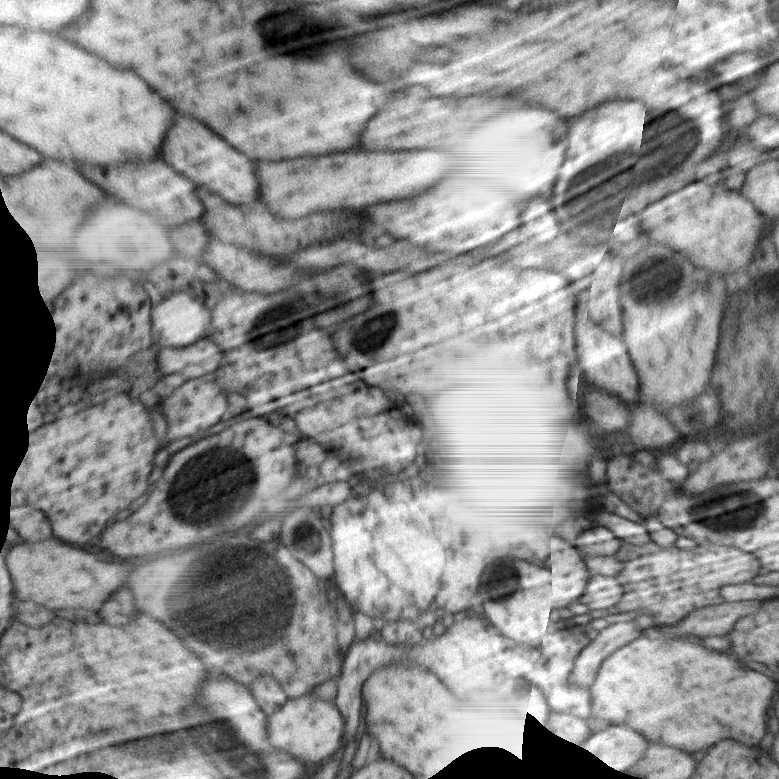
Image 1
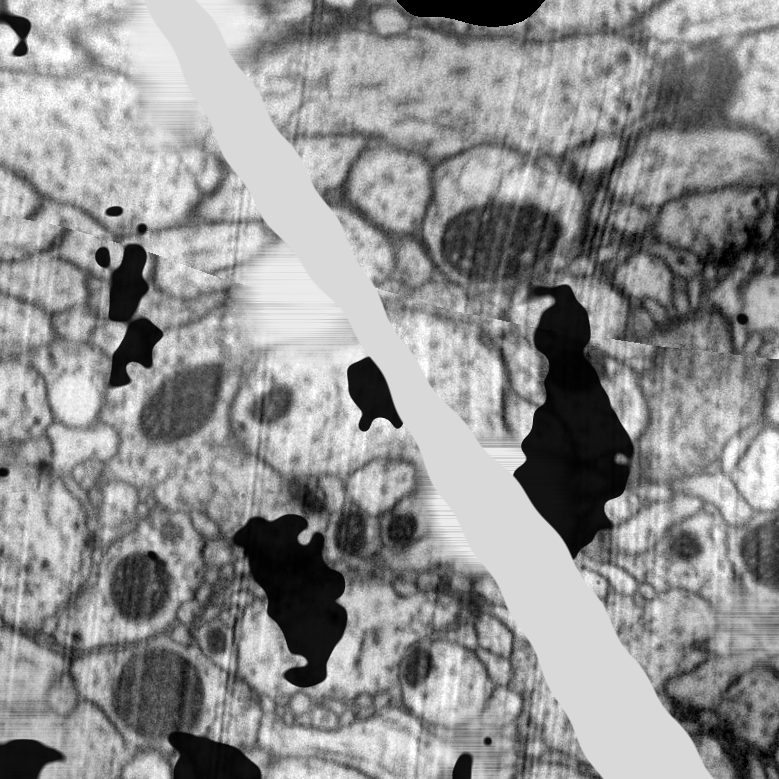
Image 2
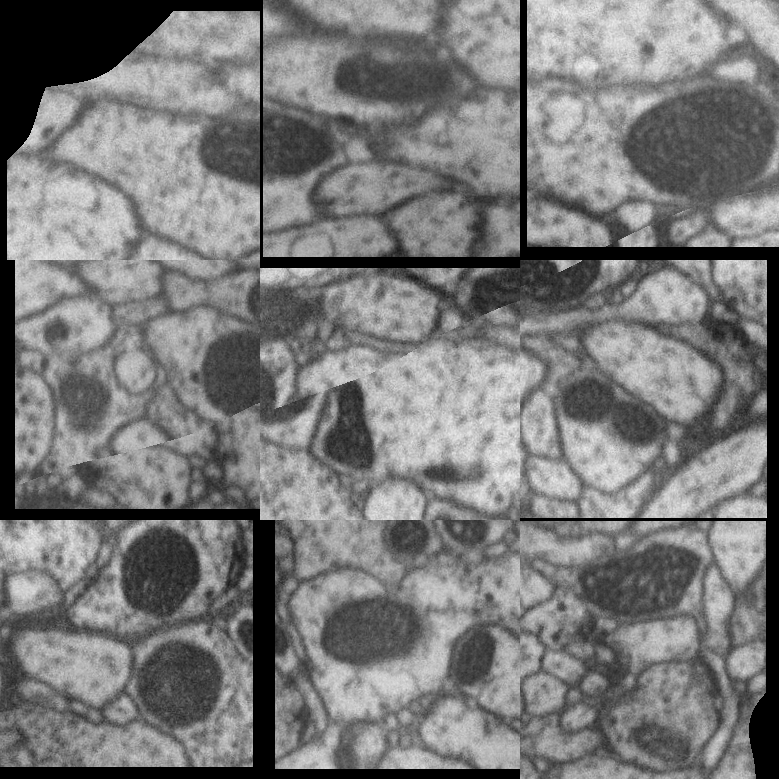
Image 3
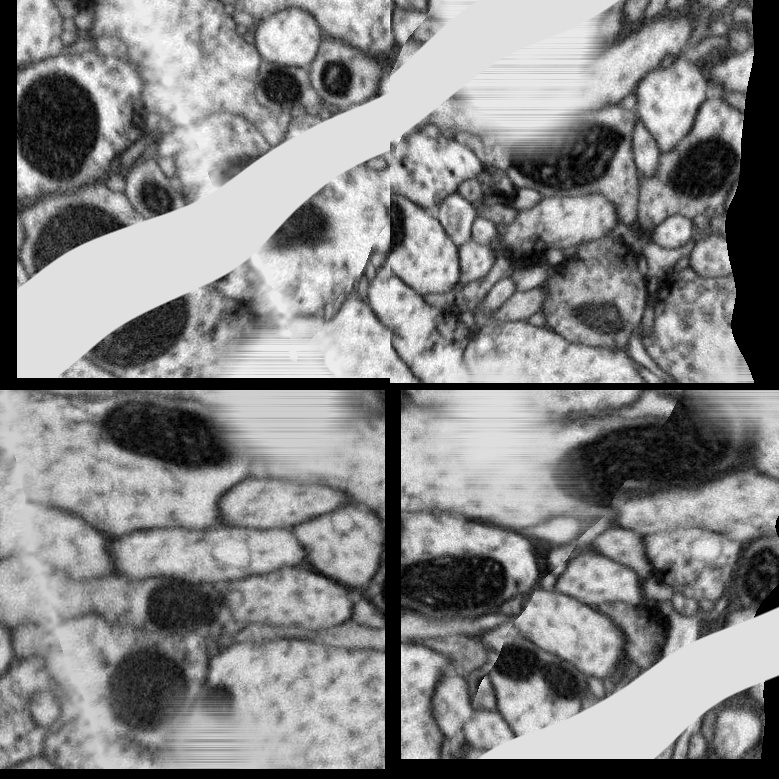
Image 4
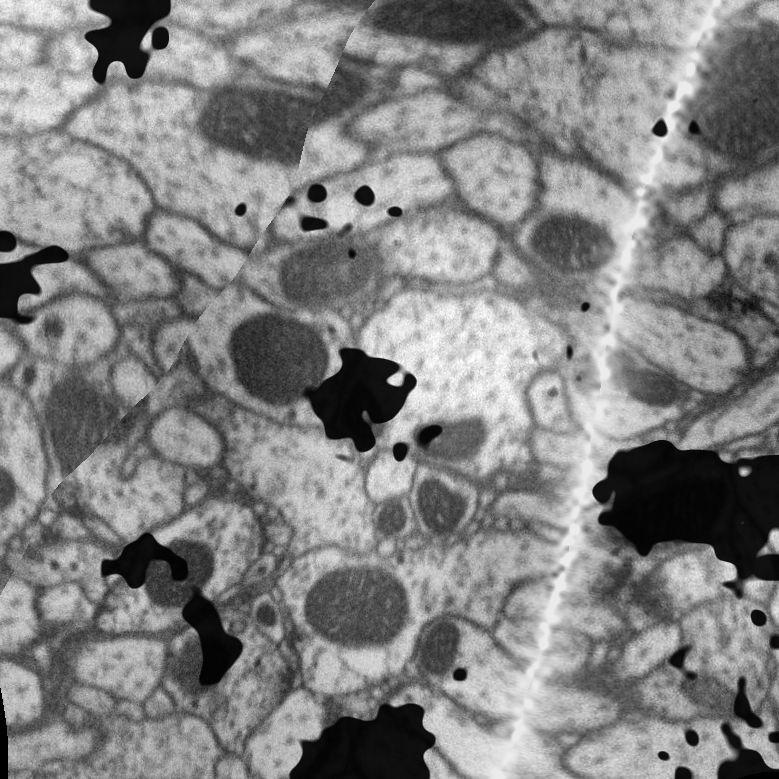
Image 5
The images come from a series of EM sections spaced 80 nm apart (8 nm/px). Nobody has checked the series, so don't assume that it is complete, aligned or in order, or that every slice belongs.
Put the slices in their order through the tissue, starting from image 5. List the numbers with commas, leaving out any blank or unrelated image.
5, 3, 4, 1, 2

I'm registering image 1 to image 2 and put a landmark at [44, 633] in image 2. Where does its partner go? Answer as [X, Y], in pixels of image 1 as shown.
[86, 543]

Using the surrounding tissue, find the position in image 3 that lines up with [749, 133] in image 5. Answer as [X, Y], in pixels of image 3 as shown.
[726, 179]

